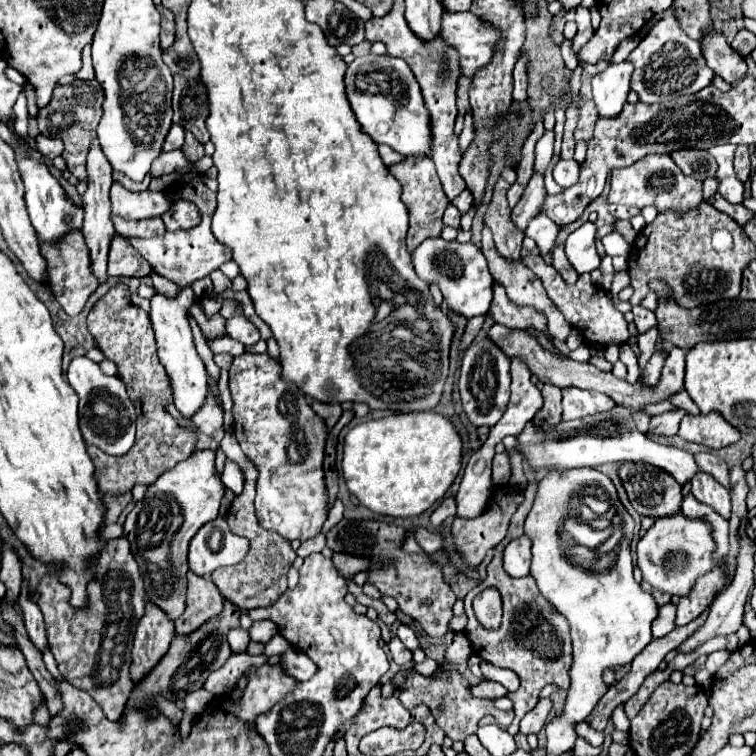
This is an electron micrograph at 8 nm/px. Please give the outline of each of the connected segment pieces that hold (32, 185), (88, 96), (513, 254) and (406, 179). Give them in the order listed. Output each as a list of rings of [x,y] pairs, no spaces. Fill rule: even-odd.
[[[13,146],[15,150],[15,158],[17,158],[17,166],[19,166],[19,174],[21,180],[25,184],[25,202],[27,202],[27,212],[31,218],[33,228],[37,230],[37,236],[41,240],[55,240],[59,236],[63,236],[65,232],[77,230],[83,224],[83,210],[73,206],[67,200],[65,190],[61,188],[61,184],[57,182],[57,178],[49,172],[49,166],[41,160],[33,160],[29,158],[29,146]]]
[[[75,80],[71,84],[65,86],[55,86],[53,90],[53,98],[51,102],[45,106],[45,110],[39,110],[37,122],[39,122],[39,132],[43,136],[51,136],[51,138],[61,138],[65,142],[65,150],[63,150],[63,160],[67,162],[67,170],[79,178],[79,180],[87,180],[87,170],[85,170],[85,158],[87,158],[87,150],[91,140],[97,136],[95,128],[101,120],[101,104],[103,104],[103,88],[97,80]]]
[[[507,164],[501,170],[501,176],[493,188],[491,204],[483,218],[483,222],[493,232],[497,252],[503,258],[521,258],[521,242],[525,238],[525,234],[521,230],[517,230],[517,226],[513,226],[511,208],[507,204],[507,190],[513,182],[515,182],[515,168],[511,164]]]
[[[415,156],[415,158],[405,158],[397,164],[389,166],[389,172],[401,182],[403,194],[401,200],[411,212],[411,224],[409,224],[409,234],[407,234],[407,248],[413,252],[425,238],[437,238],[441,236],[444,225],[442,216],[447,206],[450,204],[446,197],[439,176],[435,172],[435,164],[427,156]]]

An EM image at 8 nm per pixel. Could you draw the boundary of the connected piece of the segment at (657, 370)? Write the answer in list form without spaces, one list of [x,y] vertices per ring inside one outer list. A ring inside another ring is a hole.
[[[655,352],[655,354],[651,356],[651,360],[647,362],[645,370],[641,372],[641,382],[647,384],[647,386],[653,386],[653,384],[659,380],[659,376],[661,376],[663,362],[665,362],[665,354],[663,354],[663,352]]]

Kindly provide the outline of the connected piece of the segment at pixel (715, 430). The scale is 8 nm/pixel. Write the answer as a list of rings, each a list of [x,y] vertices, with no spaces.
[[[711,412],[707,416],[685,414],[677,434],[687,442],[705,444],[707,448],[713,448],[713,450],[735,444],[741,438],[741,432],[733,428],[729,422],[725,422],[725,418],[721,418],[721,414],[717,412]]]

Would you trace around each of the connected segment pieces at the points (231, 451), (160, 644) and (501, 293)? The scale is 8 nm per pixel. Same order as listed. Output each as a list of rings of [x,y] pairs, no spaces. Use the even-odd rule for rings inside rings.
[[[227,432],[221,440],[221,450],[229,460],[235,460],[243,474],[245,474],[245,488],[239,496],[235,496],[229,512],[227,512],[227,522],[233,534],[243,536],[249,540],[249,552],[247,556],[233,566],[227,568],[219,568],[215,570],[213,576],[213,584],[221,590],[221,594],[231,600],[233,604],[241,606],[243,610],[251,610],[251,608],[263,608],[263,606],[271,606],[273,602],[277,602],[277,598],[287,590],[287,570],[291,568],[293,560],[297,558],[297,554],[291,548],[291,542],[281,538],[279,534],[273,534],[265,528],[259,526],[257,518],[255,518],[255,508],[253,508],[253,498],[255,498],[255,480],[257,480],[257,470],[253,466],[253,462],[247,460],[247,456],[243,454],[243,450],[237,444],[237,438],[233,438],[231,432]]]
[[[147,602],[145,616],[139,620],[135,642],[133,642],[133,664],[131,664],[131,678],[133,682],[141,682],[145,674],[153,666],[157,666],[157,660],[161,660],[169,644],[173,640],[173,622],[163,614],[161,608],[157,608],[153,602]]]
[[[495,284],[495,294],[493,294],[493,304],[489,314],[495,318],[497,324],[503,324],[507,328],[515,328],[515,330],[541,330],[549,342],[551,336],[547,332],[547,322],[545,322],[545,314],[533,310],[531,306],[515,306],[507,294],[505,288],[501,288],[501,284]]]

